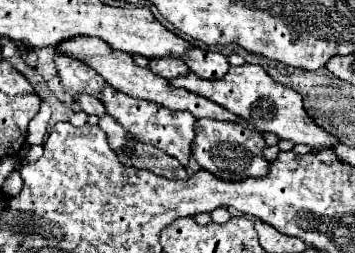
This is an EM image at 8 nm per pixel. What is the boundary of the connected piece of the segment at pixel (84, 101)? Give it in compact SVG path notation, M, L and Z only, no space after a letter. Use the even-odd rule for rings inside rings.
M76 95L76 97L72 97L72 99L80 105L80 109L82 109L86 115L96 115L96 117L100 117L100 115L106 113L106 109L100 105L100 101L94 99L94 97L90 97L90 95Z

